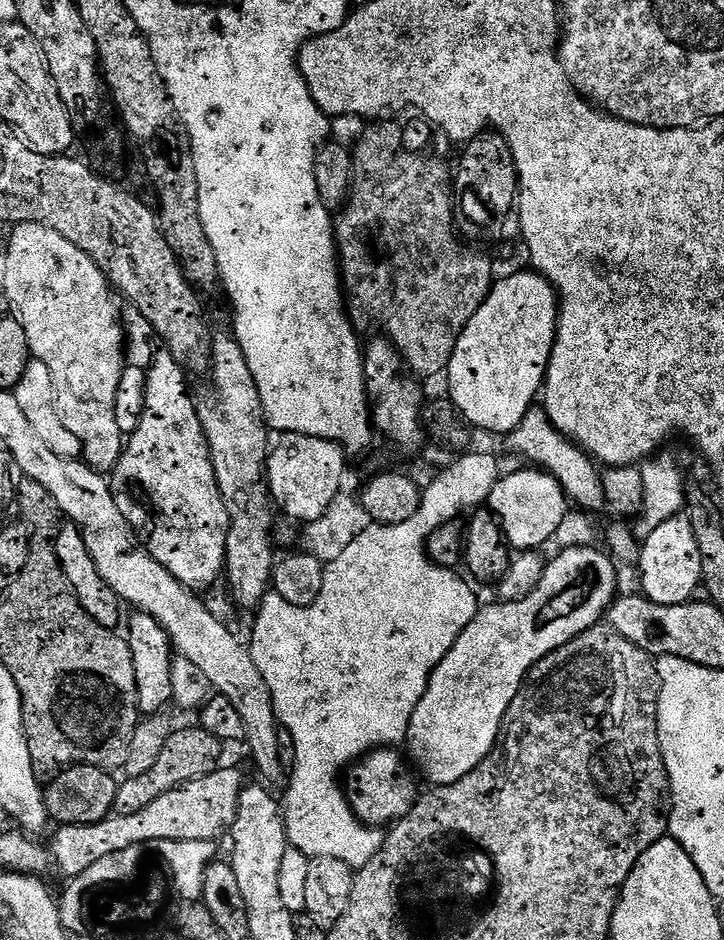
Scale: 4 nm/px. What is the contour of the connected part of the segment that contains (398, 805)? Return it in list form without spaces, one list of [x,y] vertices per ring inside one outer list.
[[[392,746],[373,748],[372,751],[355,761],[343,777],[342,787],[348,798],[348,805],[364,824],[391,825],[401,820],[417,802],[418,791],[416,792],[416,780],[412,777],[413,769],[406,763],[405,757],[403,755],[400,757],[396,752],[399,751]]]

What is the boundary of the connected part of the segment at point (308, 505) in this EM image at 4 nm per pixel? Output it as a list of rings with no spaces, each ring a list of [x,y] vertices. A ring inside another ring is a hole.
[[[290,432],[279,437],[280,441],[275,441],[268,458],[266,469],[266,479],[272,494],[273,501],[277,505],[284,507],[284,512],[292,520],[302,520],[309,522],[322,518],[322,514],[334,501],[334,496],[338,494],[338,486],[341,481],[342,472],[346,468],[346,453],[335,440],[323,440],[317,436],[303,436],[297,432]]]

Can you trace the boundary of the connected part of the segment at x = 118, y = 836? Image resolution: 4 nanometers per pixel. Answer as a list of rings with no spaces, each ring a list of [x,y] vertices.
[[[218,767],[207,776],[200,776],[170,793],[162,794],[160,798],[155,798],[150,806],[136,814],[113,814],[97,824],[66,824],[57,827],[56,841],[52,844],[53,850],[56,851],[57,870],[64,878],[71,878],[94,866],[94,862],[106,858],[106,854],[130,850],[130,846],[139,844],[151,845],[153,840],[198,842],[220,838],[236,821],[240,791],[246,786],[242,773],[244,772],[240,768]]]

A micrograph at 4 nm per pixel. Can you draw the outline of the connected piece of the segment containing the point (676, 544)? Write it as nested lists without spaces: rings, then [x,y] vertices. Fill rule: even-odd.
[[[676,515],[662,523],[658,530],[642,541],[640,552],[640,584],[643,595],[662,606],[674,607],[687,604],[698,592],[697,581],[701,579],[698,542],[694,542],[691,519]],[[696,580],[696,584],[694,581]]]

